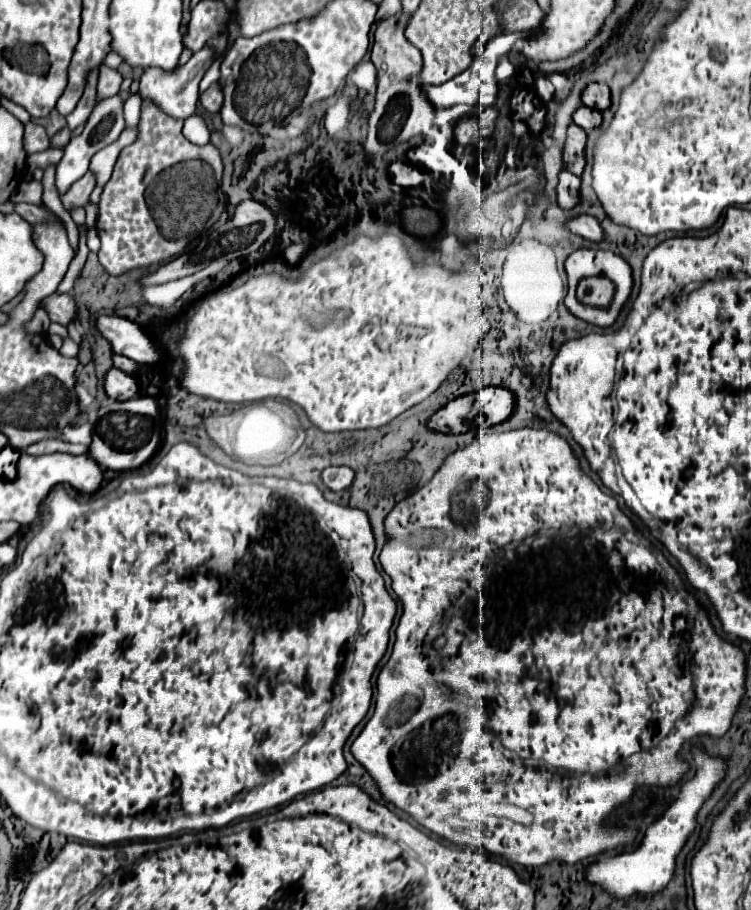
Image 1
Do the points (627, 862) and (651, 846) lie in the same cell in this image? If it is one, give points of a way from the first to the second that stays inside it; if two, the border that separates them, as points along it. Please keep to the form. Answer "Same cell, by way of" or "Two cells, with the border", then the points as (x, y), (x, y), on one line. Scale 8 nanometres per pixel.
Same cell, by way of (640, 857)

